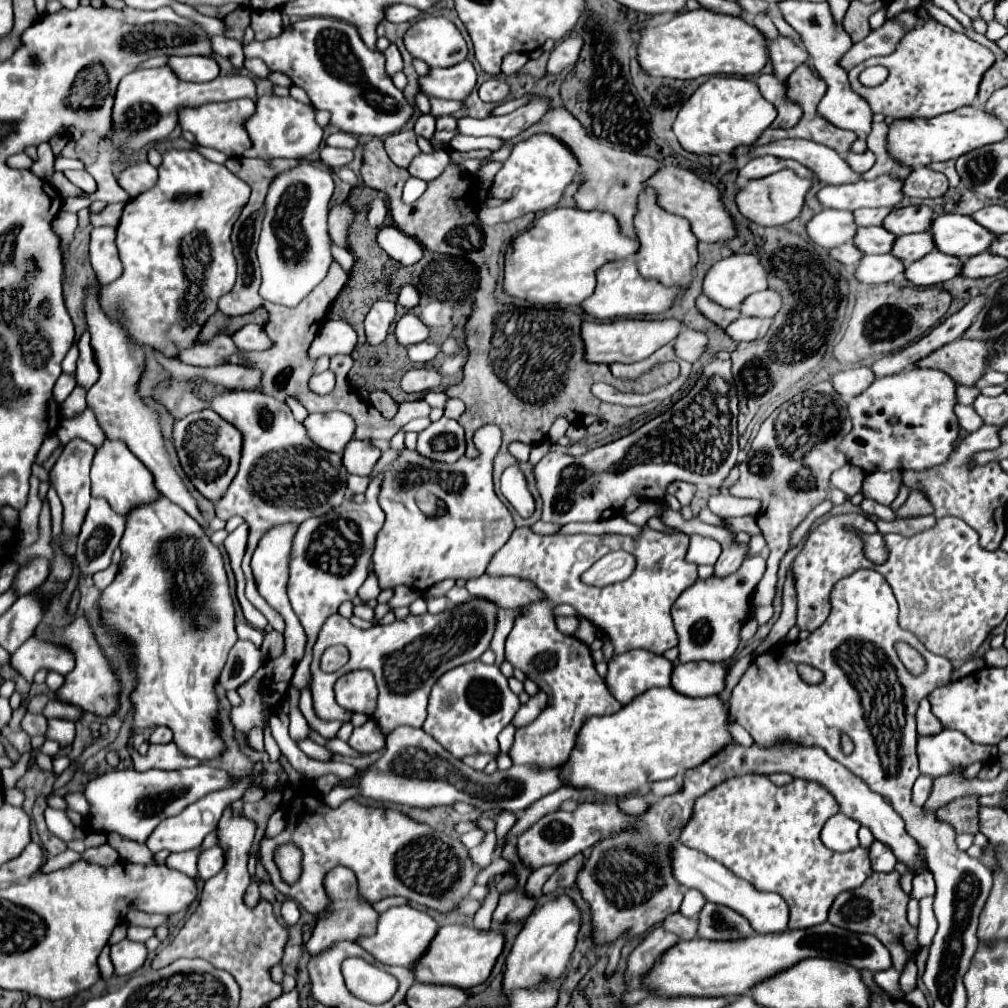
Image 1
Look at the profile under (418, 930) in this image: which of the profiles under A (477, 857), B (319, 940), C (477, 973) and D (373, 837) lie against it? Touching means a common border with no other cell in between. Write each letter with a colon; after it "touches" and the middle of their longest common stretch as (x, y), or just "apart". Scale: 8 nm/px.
A: apart
B: touches (374, 930)
C: touches (428, 947)
D: touches (417, 906)

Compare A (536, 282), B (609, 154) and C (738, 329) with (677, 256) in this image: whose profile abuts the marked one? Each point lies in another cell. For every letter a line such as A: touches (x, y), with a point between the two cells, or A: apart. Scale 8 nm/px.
A: touches (639, 247)
B: touches (635, 212)
C: apart

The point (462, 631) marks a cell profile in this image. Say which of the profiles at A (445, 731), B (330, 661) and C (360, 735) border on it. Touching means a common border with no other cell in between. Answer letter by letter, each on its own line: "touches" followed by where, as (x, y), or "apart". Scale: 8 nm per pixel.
A: touches (434, 683)
B: touches (341, 666)
C: touches (378, 725)

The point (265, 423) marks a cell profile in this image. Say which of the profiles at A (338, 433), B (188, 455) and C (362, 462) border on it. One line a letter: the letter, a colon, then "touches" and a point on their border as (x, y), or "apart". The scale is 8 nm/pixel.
A: touches (317, 443)
B: touches (241, 448)
C: touches (344, 465)

